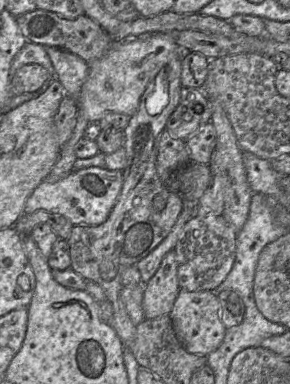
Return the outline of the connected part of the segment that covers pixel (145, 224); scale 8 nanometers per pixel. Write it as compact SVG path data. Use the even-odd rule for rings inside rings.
M181 50L148 84L137 112L130 117L123 130L123 147L128 165L123 171L122 190L108 219L98 226L75 225L66 240L71 269L103 289L113 308L112 328L126 348L130 348L134 340L136 326L122 300L121 274L126 268L136 265L166 238L184 208L182 196L162 182L156 169L159 136L166 130L169 117L180 103L183 57L184 51Z

